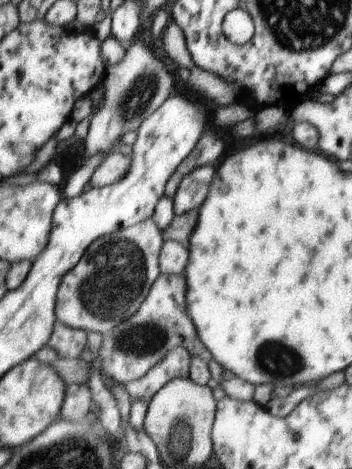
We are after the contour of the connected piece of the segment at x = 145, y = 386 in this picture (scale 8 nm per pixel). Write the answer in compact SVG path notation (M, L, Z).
M175 346L173 350L167 351L155 364L142 376L141 379L131 381L124 384L124 388L128 396L132 400L143 400L149 403L151 396L159 391L166 383L175 377L187 377L187 370L189 368L189 353L179 346Z

